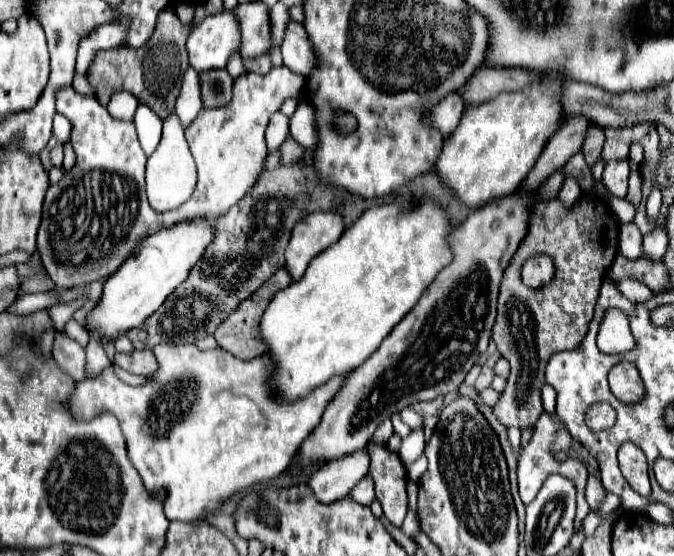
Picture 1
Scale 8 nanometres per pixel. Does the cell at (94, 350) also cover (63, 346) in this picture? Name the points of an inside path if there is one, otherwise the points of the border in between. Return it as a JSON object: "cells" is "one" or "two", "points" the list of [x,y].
{"cells":"two","points":[[85,349],[87,364],[86,372],[88,378]]}

